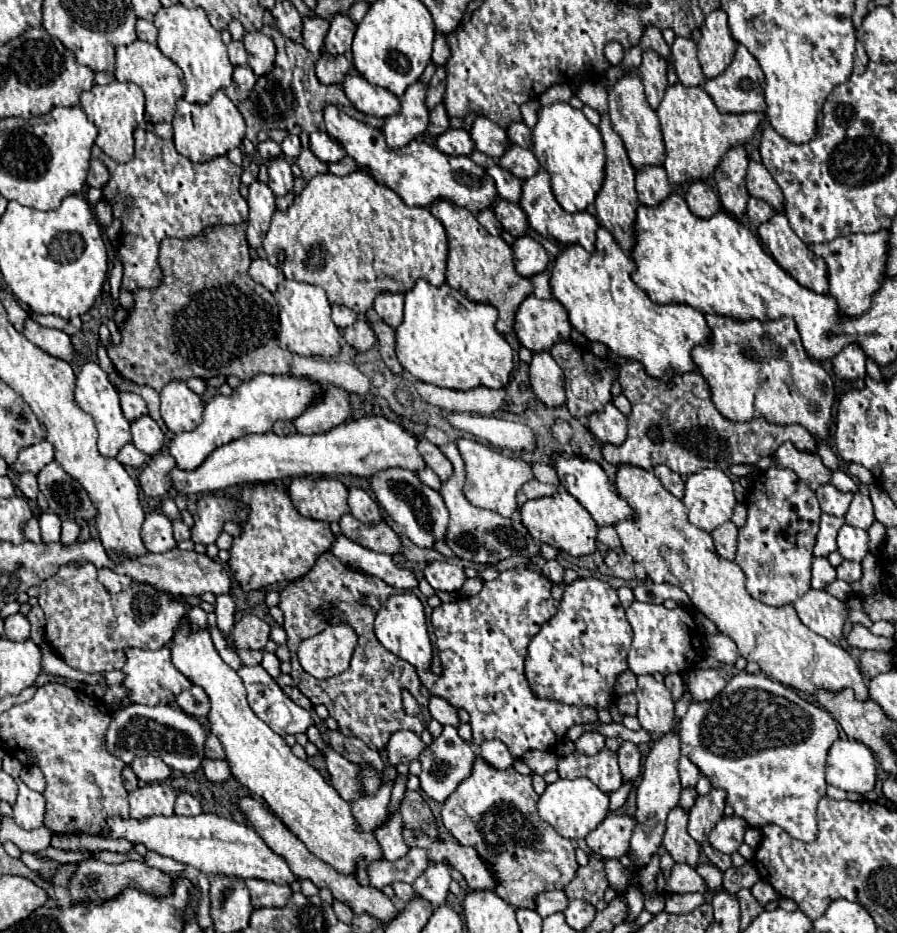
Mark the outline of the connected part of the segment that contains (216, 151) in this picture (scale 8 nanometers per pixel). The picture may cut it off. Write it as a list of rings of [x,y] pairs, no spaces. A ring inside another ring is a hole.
[[[219,90],[207,104],[189,104],[183,98],[177,100],[173,132],[175,132],[175,148],[181,156],[193,162],[207,162],[217,156],[225,156],[229,150],[241,146],[245,134],[245,122],[235,104],[225,96],[223,90]]]

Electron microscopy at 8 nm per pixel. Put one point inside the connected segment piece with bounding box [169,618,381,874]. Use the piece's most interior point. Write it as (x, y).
(260, 759)

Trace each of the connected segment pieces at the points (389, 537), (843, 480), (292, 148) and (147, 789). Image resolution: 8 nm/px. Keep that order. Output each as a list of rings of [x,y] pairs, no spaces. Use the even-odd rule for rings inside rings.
[[[345,514],[339,520],[339,526],[341,526],[341,532],[349,540],[359,542],[367,550],[389,554],[389,556],[397,556],[403,550],[403,544],[401,544],[399,534],[385,520],[381,520],[379,524],[369,526],[365,522],[359,522],[351,514]]]
[[[837,470],[833,472],[833,478],[831,478],[831,484],[843,492],[851,492],[851,494],[857,494],[859,492],[859,486],[851,480],[851,476],[847,476],[843,470]]]
[[[289,134],[289,136],[285,136],[281,148],[283,148],[283,154],[285,154],[287,158],[297,158],[299,152],[301,152],[301,142],[299,142],[297,136],[291,136],[291,134]]]
[[[167,782],[141,786],[141,788],[133,790],[133,792],[129,792],[131,816],[137,818],[137,820],[153,816],[153,814],[173,816],[175,798],[177,798],[177,792]]]

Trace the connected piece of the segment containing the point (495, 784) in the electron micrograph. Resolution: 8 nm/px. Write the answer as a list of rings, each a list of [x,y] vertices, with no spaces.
[[[475,758],[469,778],[465,778],[457,790],[445,800],[441,810],[441,820],[445,828],[459,840],[463,846],[473,846],[483,860],[493,864],[493,870],[499,878],[495,892],[509,902],[513,908],[535,908],[535,896],[543,890],[563,890],[579,868],[575,860],[575,848],[571,840],[559,836],[553,826],[543,822],[537,814],[539,796],[531,786],[531,776],[519,774],[513,766],[497,770],[489,766],[483,758]]]

